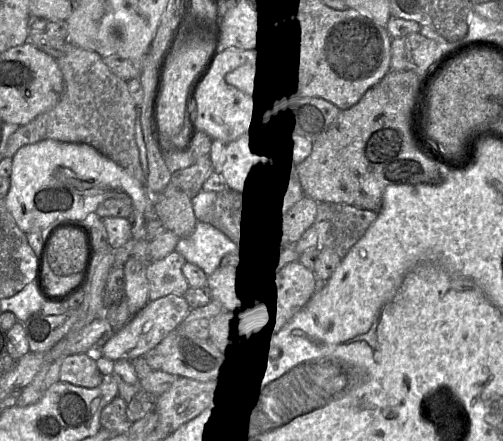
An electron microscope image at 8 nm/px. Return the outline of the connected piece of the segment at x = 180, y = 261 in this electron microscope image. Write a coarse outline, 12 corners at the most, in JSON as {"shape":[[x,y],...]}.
{"shape":[[174,250],[147,266],[149,301],[190,287]]}

